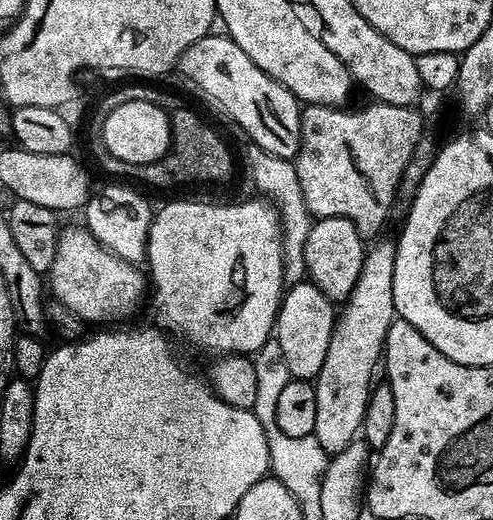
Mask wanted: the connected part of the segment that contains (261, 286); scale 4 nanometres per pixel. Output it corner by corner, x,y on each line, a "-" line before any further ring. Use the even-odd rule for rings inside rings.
264,198
241,200
238,204
200,204
197,200
173,200
160,209
156,209
149,227
149,245
147,247
147,276
151,281
153,308
157,311
157,320
165,328
186,336
193,344
206,348
212,354
254,354
267,340
274,335
277,322
277,311
281,308
283,285
283,262
281,261
281,219
270,201

